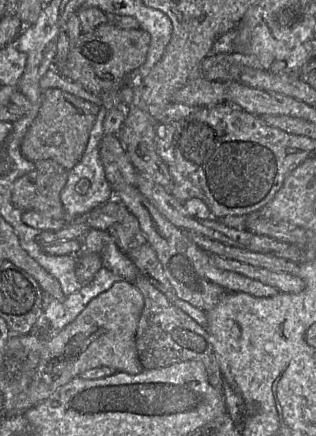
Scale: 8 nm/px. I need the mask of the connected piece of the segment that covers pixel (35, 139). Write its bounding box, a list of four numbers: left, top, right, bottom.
[21,89,99,171]

